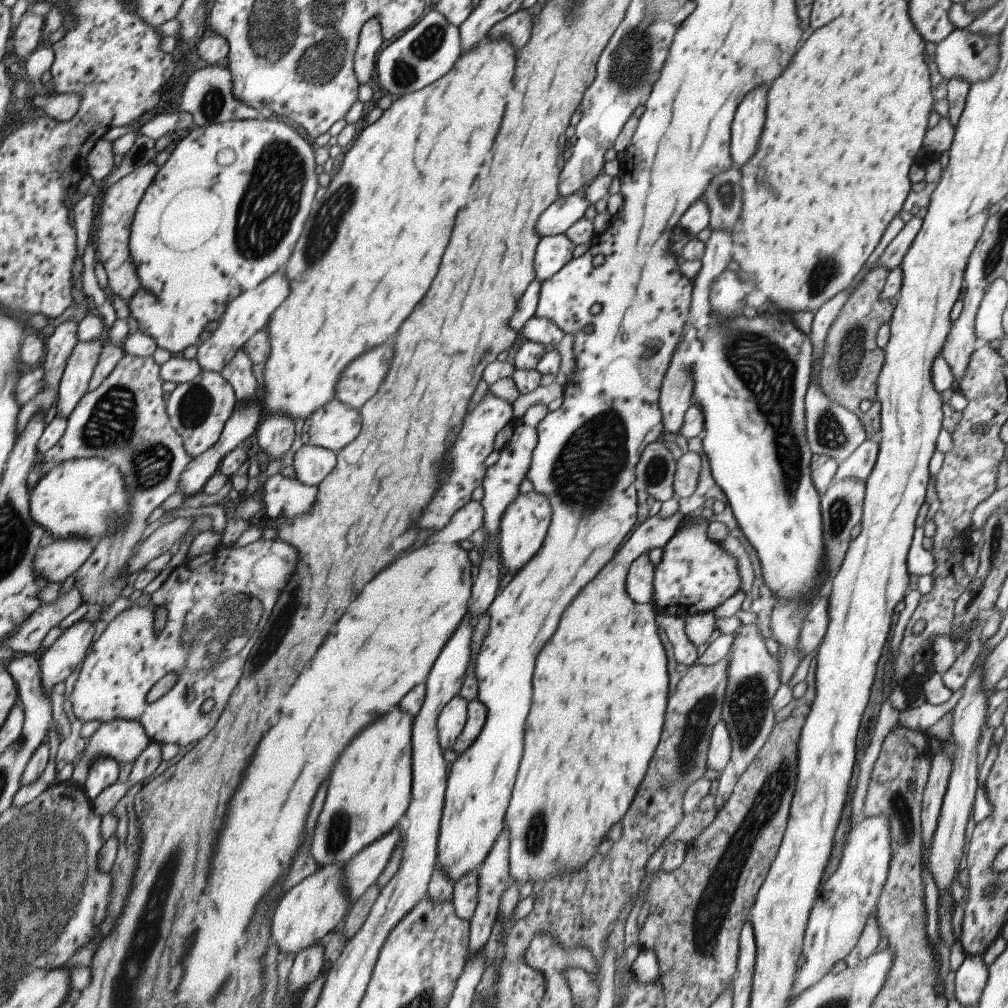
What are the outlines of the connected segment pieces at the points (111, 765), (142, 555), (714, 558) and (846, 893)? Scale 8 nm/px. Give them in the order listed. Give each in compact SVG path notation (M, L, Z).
M95 758L89 769L84 783L81 785L85 796L91 802L101 790L105 790L109 784L117 781L118 776L118 763L111 758Z
M191 516L175 517L169 522L165 521L165 524L159 526L142 541L139 541L129 560L127 560L127 564L125 564L127 575L132 572L139 572L147 562L153 560L159 554L167 552L183 534L188 534L187 530L189 530L192 522L193 518Z
M694 517L687 519L661 547L661 560L654 567L651 604L665 616L684 619L694 614L711 612L739 589L735 558L707 538L705 524L702 521L702 526L696 526Z
M887 816L860 817L851 827L837 868L820 885L818 897L809 911L801 949L803 962L796 966L790 1003L800 992L829 973L835 962L844 960L857 944L867 918L876 910L891 858L890 844Z

